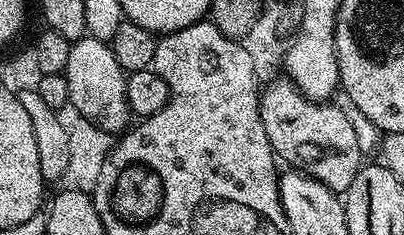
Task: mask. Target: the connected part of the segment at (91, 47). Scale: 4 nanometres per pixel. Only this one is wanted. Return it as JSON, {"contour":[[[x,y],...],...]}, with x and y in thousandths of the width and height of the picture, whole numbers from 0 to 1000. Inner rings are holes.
{"contour":[[[215,149],[181,174],[168,213],[168,281],[158,319],[168,349],[173,447],[196,472],[198,494],[275,570],[314,557],[327,511],[322,417],[312,404],[314,311],[304,306],[297,264],[287,264],[287,230],[265,174]]]}

